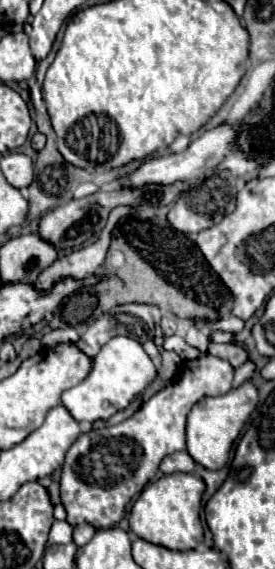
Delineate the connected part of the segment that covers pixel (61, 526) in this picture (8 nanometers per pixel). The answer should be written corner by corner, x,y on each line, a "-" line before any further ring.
55,520
49,532
49,544
67,544
73,540
73,528
67,522

